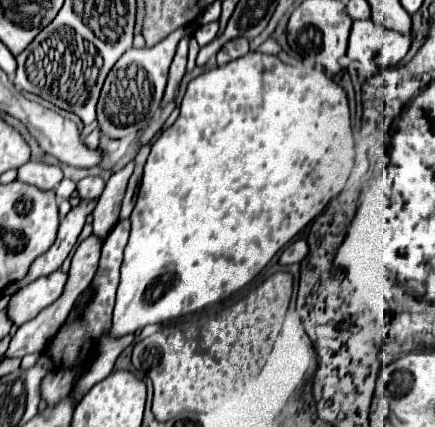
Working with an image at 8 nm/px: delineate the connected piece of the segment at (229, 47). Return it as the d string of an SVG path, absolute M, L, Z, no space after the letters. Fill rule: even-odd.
M238 37L238 39L230 39L222 45L222 49L218 51L216 59L218 59L218 65L226 65L228 61L234 61L242 55L248 53L248 39L244 37Z

